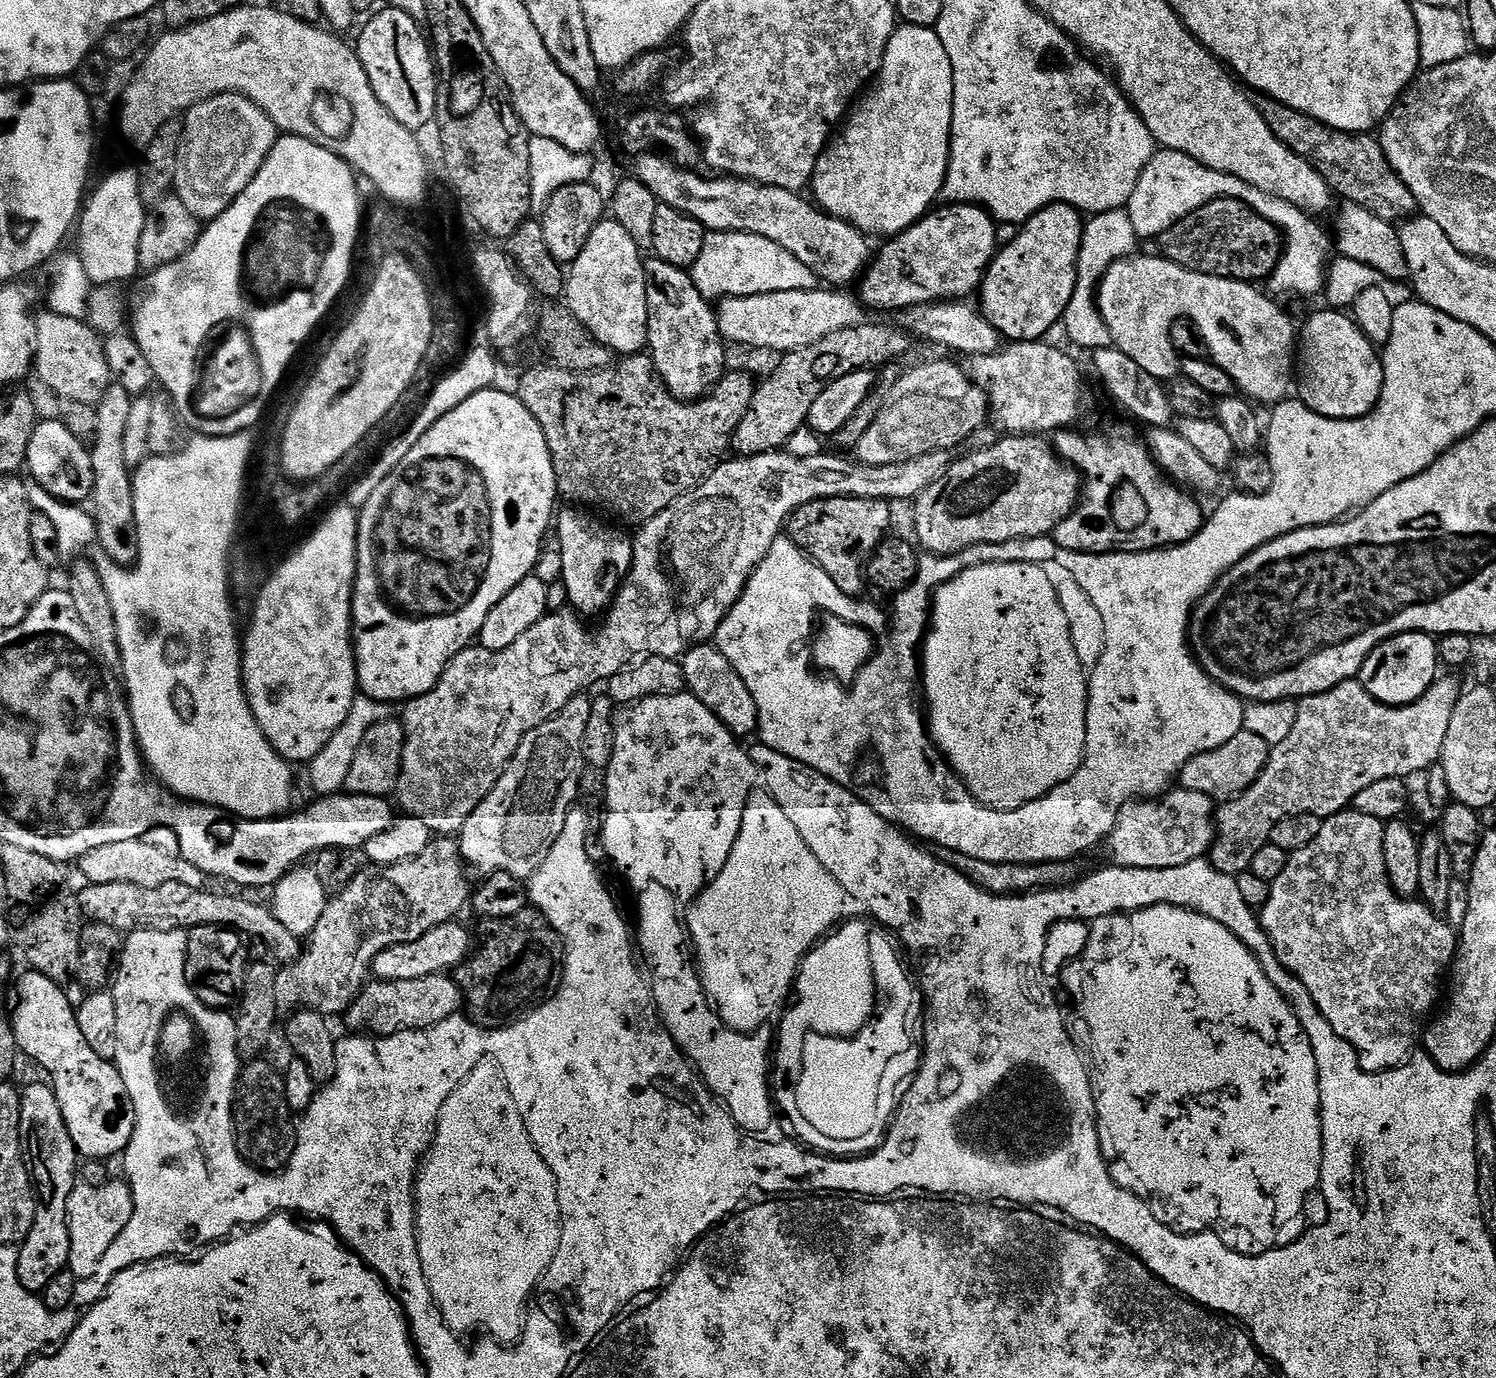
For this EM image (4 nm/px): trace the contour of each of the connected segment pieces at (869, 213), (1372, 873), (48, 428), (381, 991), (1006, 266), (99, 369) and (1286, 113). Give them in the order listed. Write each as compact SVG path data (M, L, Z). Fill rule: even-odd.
M904 24L903 26L897 27L896 33L892 35L890 42L886 46L886 54L880 64L880 70L874 77L874 85L875 84L876 88L869 87L867 91L859 97L858 103L851 109L846 123L839 129L839 132L841 131L840 137L838 137L838 132L834 142L829 143L824 153L818 158L818 162L814 166L814 174L812 175L810 196L821 212L826 212L829 216L852 224L857 230L863 232L865 236L869 238L875 238L875 236L891 238L897 236L899 232L904 232L907 228L911 228L917 220L928 215L930 209L937 203L937 201L935 202L936 196L938 200L938 197L943 193L944 179L948 173L948 155L952 149L954 70L950 66L950 54L946 54L946 46L942 46L942 38L938 38L936 29L923 28L922 26L914 26L913 24Z
M1345 810L1336 813L1334 816L1327 817L1321 823L1318 838L1314 838L1314 842L1310 842L1310 845L1304 847L1302 850L1291 853L1289 864L1284 868L1284 873L1278 879L1271 881L1269 901L1266 902L1264 907L1259 909L1258 915L1261 926L1264 928L1270 943L1273 944L1273 949L1277 952L1277 958L1280 959L1281 963L1289 971L1293 972L1302 980L1304 986L1310 992L1311 998L1317 1004L1318 1010L1330 1022L1332 1029L1343 1040L1350 1042L1352 1048L1355 1048L1357 1056L1360 1057L1360 1066L1364 1071L1387 1072L1389 1070L1395 1070L1401 1067L1411 1057L1408 1055L1411 1054L1412 1047L1415 1044L1417 1047L1418 1041L1421 1039L1422 1025L1433 1015L1432 1007L1435 1006L1436 999L1439 996L1441 999L1442 988L1440 992L1440 979L1443 976L1445 979L1450 965L1458 955L1458 932L1455 927L1451 928L1443 920L1444 916L1439 911L1432 909L1422 899L1402 897L1392 888L1390 878L1386 874L1384 829L1380 826L1374 826L1370 814L1362 814L1355 810ZM1296 898L1300 898L1300 920L1306 920L1308 922L1308 928L1322 928L1322 932L1330 930L1334 936L1328 942L1326 940L1318 940L1318 944L1314 948L1310 948L1310 946L1304 948L1304 944L1302 944L1302 952L1300 952L1300 946L1296 946Z
M58 418L41 419L37 423L30 438L26 468L27 471L32 471L31 479L35 483L41 484L46 492L65 504L87 501L95 486L91 451L86 447L85 441L70 434L70 430L66 430L66 426Z
M448 974L427 976L425 980L376 980L365 983L360 989L360 995L348 1009L346 1019L352 1027L349 1029L367 1030L373 1037L383 1038L399 1032L419 1032L422 1028L435 1028L443 1020L457 1015L463 1004L464 993Z
M1051 204L1033 214L1019 229L1020 233L993 256L978 297L982 315L998 329L1001 337L1012 342L1040 342L1055 324L1063 321L1075 290L1085 223L1080 209Z
M51 310L37 315L34 320L34 372L40 375L40 380L52 392L57 392L60 400L86 402L96 406L99 404L109 384L113 383L110 366L106 362L104 340L84 320L62 318L62 314L54 314Z
M1261 95L1259 99L1255 101L1256 109L1262 114L1266 126L1270 126L1272 133L1294 150L1294 154L1314 166L1337 197L1345 196L1343 199L1347 203L1362 206L1370 210L1370 214L1389 222L1403 222L1417 215L1414 194L1410 194L1400 175L1390 166L1375 135L1339 132L1304 112L1271 100L1269 96Z

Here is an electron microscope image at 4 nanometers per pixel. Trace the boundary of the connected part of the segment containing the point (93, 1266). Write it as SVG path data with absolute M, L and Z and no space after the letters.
M112 1180L109 1184L80 1182L70 1194L68 1206L70 1252L66 1268L75 1274L77 1281L84 1282L91 1276L99 1274L104 1259L109 1259L112 1247L116 1245L118 1234L126 1230L126 1222L130 1222L130 1214L134 1214L131 1183L121 1180Z

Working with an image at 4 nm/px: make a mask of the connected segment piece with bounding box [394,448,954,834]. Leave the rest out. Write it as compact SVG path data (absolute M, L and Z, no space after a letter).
M943 448L890 466L870 466L850 458L839 460L828 454L792 456L787 450L759 452L756 456L735 459L717 463L705 476L703 484L680 496L637 531L640 533L634 536L632 569L603 613L604 625L593 636L584 629L585 621L575 611L549 611L537 624L530 626L514 646L506 646L506 650L491 652L479 646L465 648L448 663L442 678L430 691L403 707L403 761L394 794L407 815L422 818L433 834L459 833L470 814L478 810L490 790L494 790L498 778L502 778L508 769L522 738L551 716L557 716L562 706L573 700L587 684L595 680L608 681L641 654L680 658L689 648L709 643L796 509L815 500L834 498L915 501L946 474L954 456L949 449Z

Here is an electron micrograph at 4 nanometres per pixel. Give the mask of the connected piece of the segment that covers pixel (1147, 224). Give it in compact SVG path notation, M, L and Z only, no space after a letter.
M1160 150L1153 155L1138 178L1138 186L1134 186L1134 194L1128 200L1126 211L1137 237L1144 241L1151 236L1152 239L1161 236L1165 227L1178 223L1185 212L1192 212L1208 201L1219 200L1222 196L1241 200L1243 204L1262 214L1262 218L1275 224L1283 233L1284 254L1270 277L1273 293L1289 292L1292 296L1312 296L1325 287L1326 269L1330 263L1330 255L1328 256L1330 236L1312 221L1315 219L1309 213L1303 212L1301 208L1282 198L1266 194L1230 174L1210 170L1181 152Z

